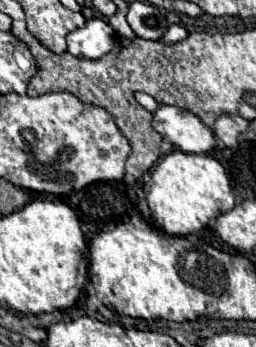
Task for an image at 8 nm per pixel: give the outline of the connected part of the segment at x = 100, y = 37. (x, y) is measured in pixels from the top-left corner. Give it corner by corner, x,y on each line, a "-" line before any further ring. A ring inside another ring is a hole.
100,17
86,19
86,25
66,35
68,53
84,59
100,59
116,43
114,29

